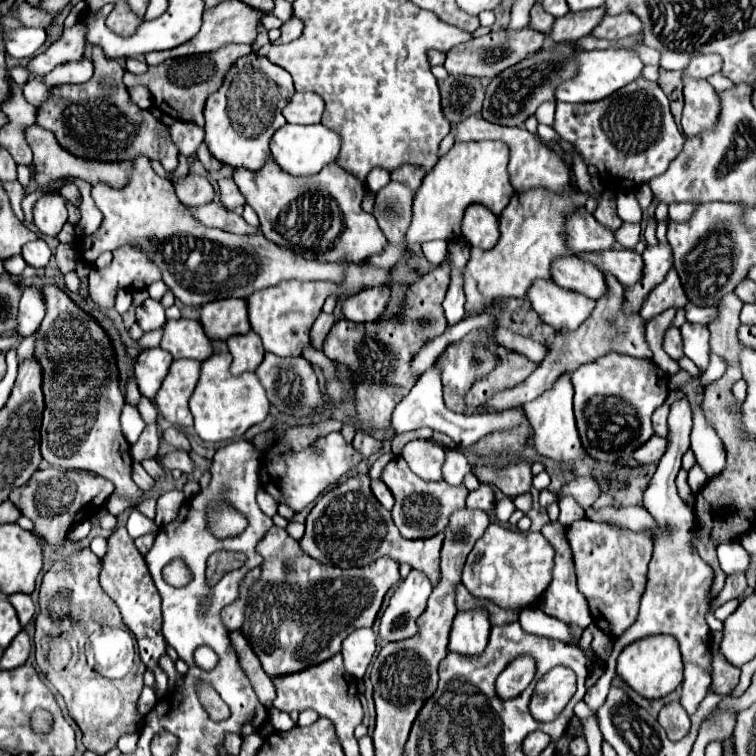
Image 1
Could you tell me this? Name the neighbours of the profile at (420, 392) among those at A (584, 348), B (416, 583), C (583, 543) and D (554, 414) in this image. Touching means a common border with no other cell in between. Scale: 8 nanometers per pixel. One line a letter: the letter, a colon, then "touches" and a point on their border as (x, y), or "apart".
A: touches (508, 408)
B: apart
C: apart
D: touches (525, 413)

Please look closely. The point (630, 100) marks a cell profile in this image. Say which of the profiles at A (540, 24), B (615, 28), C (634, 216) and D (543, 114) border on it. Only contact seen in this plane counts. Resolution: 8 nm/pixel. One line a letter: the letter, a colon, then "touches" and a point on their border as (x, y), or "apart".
A: apart
B: apart
C: touches (624, 191)
D: touches (554, 114)

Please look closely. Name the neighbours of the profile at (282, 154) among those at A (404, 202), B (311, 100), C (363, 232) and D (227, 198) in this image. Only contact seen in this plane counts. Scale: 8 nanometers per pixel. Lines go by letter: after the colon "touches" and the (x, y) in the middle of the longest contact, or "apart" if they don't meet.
A: apart
B: touches (302, 124)
C: touches (298, 175)
D: apart

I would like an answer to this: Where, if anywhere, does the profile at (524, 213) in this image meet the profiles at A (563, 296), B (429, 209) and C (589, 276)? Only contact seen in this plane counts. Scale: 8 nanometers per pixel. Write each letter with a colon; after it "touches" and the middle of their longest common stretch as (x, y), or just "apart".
A: touches (533, 283)
B: touches (506, 205)
C: touches (553, 260)

